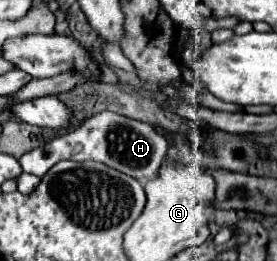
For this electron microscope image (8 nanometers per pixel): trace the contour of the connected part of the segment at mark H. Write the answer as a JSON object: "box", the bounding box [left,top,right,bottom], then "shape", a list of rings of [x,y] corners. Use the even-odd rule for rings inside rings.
{"box":[18,111,168,183],"shape":[[[102,111],[102,113],[86,119],[74,131],[70,131],[62,137],[56,137],[50,143],[46,143],[44,147],[38,147],[38,149],[22,155],[18,161],[24,169],[24,173],[32,173],[36,177],[42,177],[52,165],[56,165],[62,159],[100,161],[100,163],[114,167],[116,171],[122,171],[144,183],[158,175],[158,171],[166,159],[166,151],[168,151],[168,141],[152,125],[116,115],[112,111]]]}

